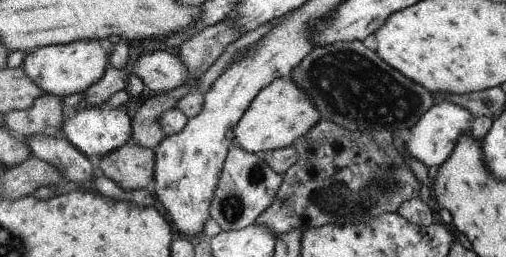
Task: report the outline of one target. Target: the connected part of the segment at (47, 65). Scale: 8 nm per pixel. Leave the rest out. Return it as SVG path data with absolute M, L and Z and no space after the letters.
M78 40L69 44L38 48L26 55L20 67L32 81L36 81L44 93L64 98L67 95L85 92L104 75L109 65L108 53L98 40Z

